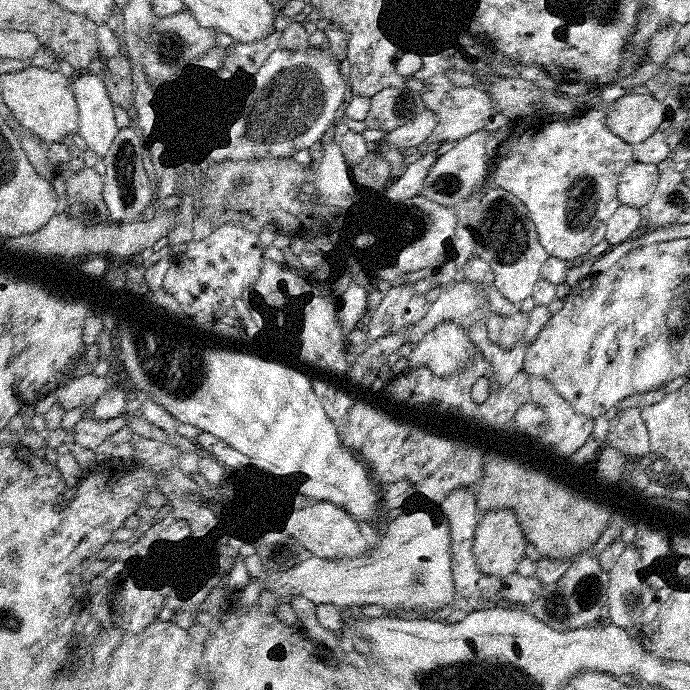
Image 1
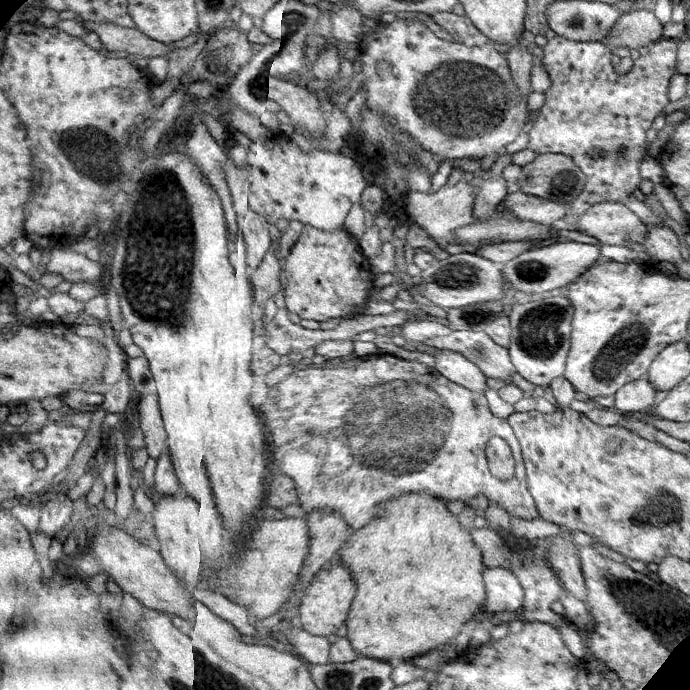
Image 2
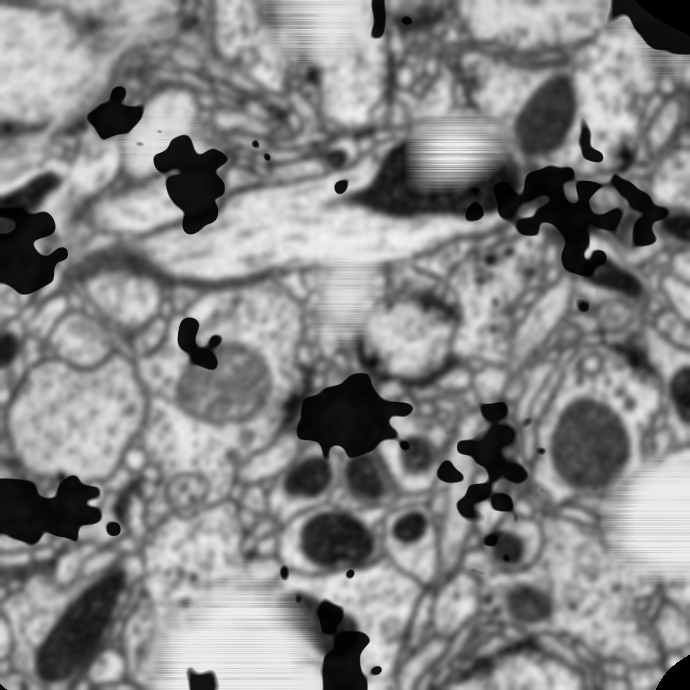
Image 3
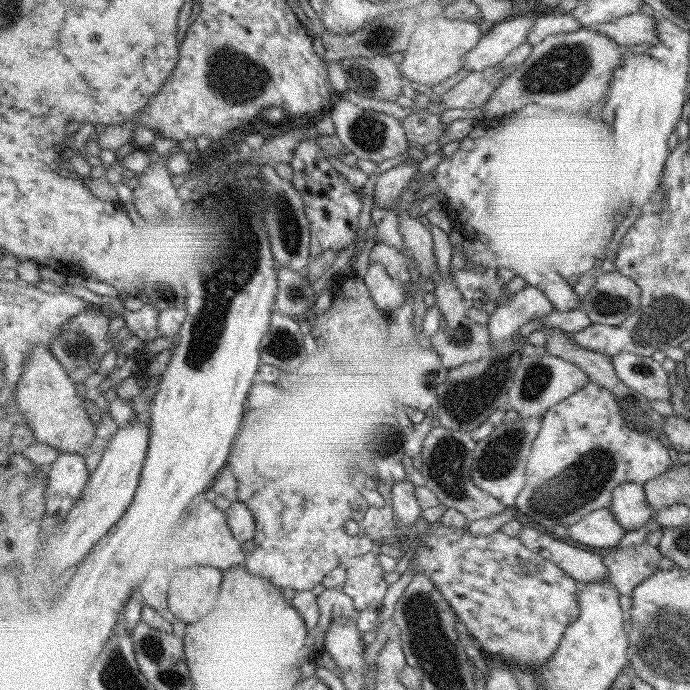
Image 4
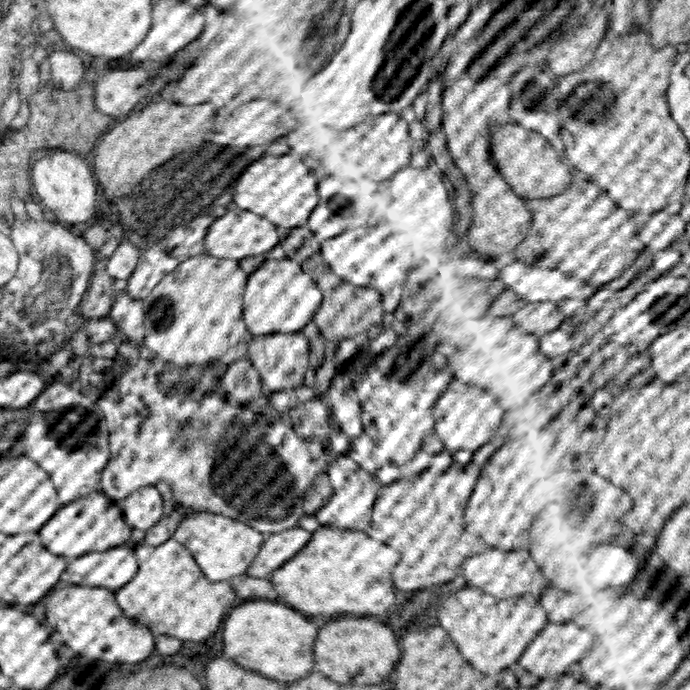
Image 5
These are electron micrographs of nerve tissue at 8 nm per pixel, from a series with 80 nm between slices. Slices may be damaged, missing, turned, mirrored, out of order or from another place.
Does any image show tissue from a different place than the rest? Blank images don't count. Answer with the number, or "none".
5

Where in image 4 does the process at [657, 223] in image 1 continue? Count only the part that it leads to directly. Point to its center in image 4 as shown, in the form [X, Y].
[626, 567]

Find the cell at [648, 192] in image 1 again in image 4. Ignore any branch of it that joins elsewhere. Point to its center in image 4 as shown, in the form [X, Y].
[629, 505]

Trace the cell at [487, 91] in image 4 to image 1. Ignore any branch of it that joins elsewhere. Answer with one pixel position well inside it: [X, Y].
[117, 74]

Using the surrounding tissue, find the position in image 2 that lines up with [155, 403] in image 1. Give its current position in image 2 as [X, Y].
[119, 302]

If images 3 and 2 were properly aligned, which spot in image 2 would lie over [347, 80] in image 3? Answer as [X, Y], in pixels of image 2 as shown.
[67, 367]

